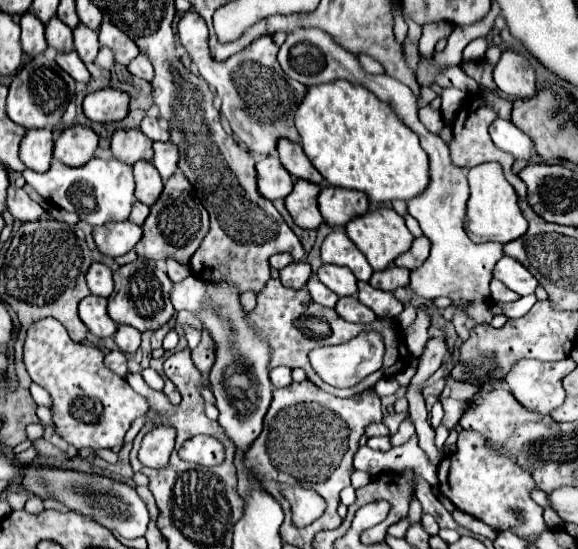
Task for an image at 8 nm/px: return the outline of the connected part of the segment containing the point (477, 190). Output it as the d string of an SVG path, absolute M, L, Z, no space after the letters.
M485 162L469 170L467 174L471 186L471 198L467 202L467 222L465 228L475 242L501 242L507 244L517 240L527 232L527 220L517 204L517 194L513 186L505 180L503 168L497 162Z

